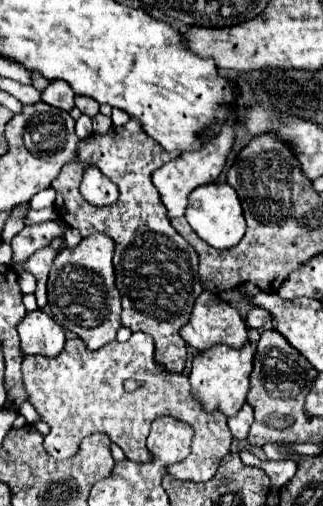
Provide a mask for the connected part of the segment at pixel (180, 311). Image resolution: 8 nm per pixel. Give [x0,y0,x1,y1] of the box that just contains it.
[52,116,202,372]

